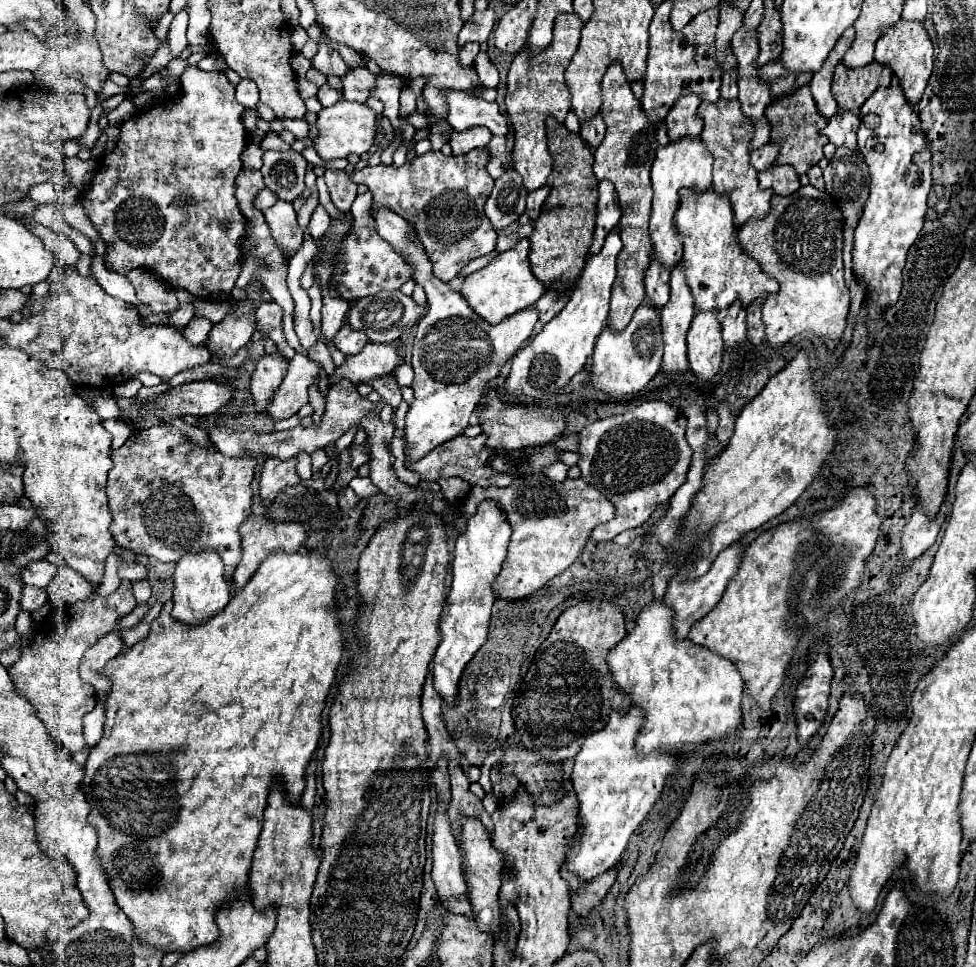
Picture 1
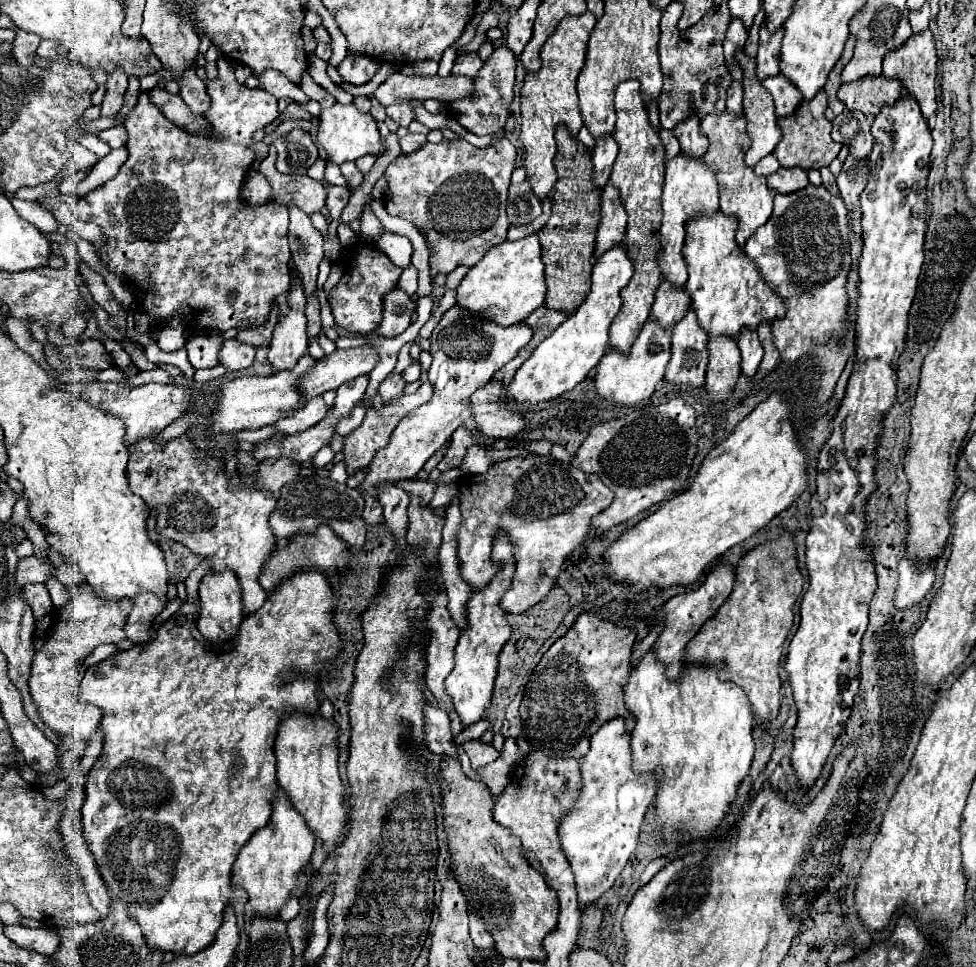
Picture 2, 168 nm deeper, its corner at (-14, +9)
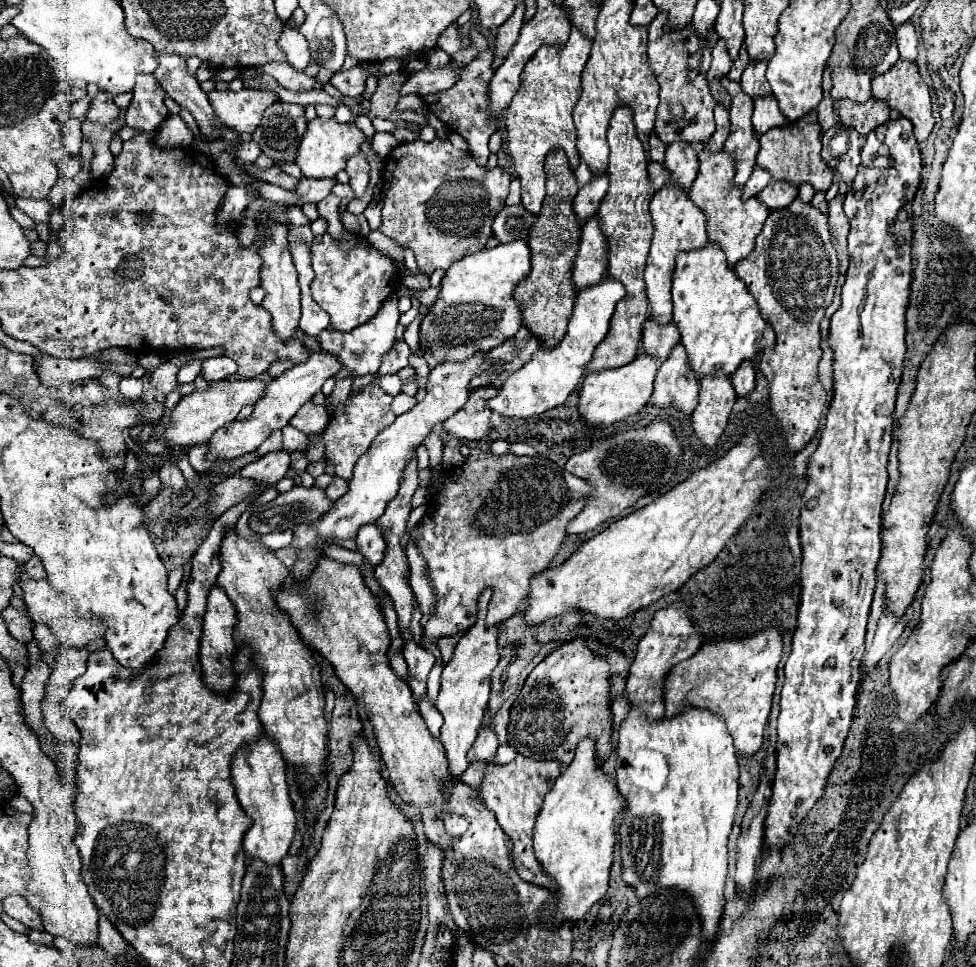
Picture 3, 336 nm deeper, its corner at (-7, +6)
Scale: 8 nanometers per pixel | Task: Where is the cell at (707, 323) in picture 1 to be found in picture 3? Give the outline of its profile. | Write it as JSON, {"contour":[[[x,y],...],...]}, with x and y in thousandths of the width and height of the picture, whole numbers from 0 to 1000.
{"contour":[[[725,388],[725,392],[717,392],[717,413],[709,427],[709,442],[723,462],[732,462],[738,454],[754,411],[746,388]]]}

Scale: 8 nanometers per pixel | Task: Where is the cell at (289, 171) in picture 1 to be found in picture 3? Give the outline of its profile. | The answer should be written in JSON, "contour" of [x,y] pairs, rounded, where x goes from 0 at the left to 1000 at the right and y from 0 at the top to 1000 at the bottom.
{"contour":[[[281,107],[273,113],[260,146],[281,169],[301,169],[315,129],[309,109]]]}

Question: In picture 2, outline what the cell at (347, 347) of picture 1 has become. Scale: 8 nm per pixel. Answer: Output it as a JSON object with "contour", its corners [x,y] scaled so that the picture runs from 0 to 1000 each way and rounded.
{"contour":[[[368,250],[358,259],[356,265],[356,279],[347,294],[337,302],[337,314],[339,323],[343,327],[343,333],[347,339],[353,339],[360,345],[378,345],[382,343],[390,333],[390,321],[392,321],[392,308],[397,302],[401,302],[407,296],[407,290],[411,285],[411,277],[405,275],[390,259],[386,259],[382,252]]]}

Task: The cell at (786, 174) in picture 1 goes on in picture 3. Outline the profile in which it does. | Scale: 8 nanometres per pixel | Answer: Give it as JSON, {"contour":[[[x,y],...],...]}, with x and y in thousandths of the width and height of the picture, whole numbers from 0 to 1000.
{"contour":[[[789,187],[779,200],[777,206],[789,214],[789,216],[801,216],[807,214],[818,204],[818,193],[807,187]]]}

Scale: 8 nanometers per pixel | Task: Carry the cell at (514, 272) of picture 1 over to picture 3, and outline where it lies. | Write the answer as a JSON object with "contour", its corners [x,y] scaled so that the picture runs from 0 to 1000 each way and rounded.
{"contour":[[[537,247],[514,251],[504,257],[494,257],[488,264],[477,264],[475,268],[467,270],[455,284],[451,295],[451,305],[447,313],[441,317],[439,326],[432,330],[430,336],[430,357],[439,357],[445,363],[449,373],[475,373],[488,363],[504,363],[506,359],[514,357],[518,351],[529,346],[535,338],[535,322],[531,311],[527,309],[527,299],[533,291],[537,291],[543,282],[543,255]]]}

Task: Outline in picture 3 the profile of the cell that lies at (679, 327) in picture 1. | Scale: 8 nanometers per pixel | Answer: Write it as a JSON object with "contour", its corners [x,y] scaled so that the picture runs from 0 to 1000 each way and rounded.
{"contour":[[[693,355],[689,367],[678,373],[672,394],[668,417],[674,421],[691,419],[701,427],[709,427],[715,419],[715,392],[705,384],[705,367],[701,367],[701,357]]]}

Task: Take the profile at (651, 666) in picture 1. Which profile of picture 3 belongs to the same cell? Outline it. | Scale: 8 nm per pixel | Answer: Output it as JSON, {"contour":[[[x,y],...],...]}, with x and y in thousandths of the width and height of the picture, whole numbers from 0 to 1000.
{"contour":[[[648,729],[643,733],[643,739],[633,754],[633,775],[631,775],[631,808],[633,808],[631,812],[633,812],[633,818],[637,820],[637,824],[641,826],[641,845],[643,845],[643,847],[633,849],[633,861],[635,861],[633,870],[635,870],[637,899],[639,899],[637,909],[654,921],[656,930],[666,923],[672,923],[674,919],[697,919],[697,921],[703,921],[705,926],[709,926],[709,930],[713,934],[713,942],[719,950],[719,963],[721,963],[723,973],[734,967],[736,952],[738,952],[740,940],[742,940],[742,913],[744,913],[744,905],[746,905],[744,872],[746,872],[746,863],[750,857],[752,839],[756,832],[756,804],[758,804],[758,795],[756,795],[756,781],[754,781],[754,772],[750,768],[750,760],[746,760],[744,748],[734,737],[730,737],[721,731],[701,731],[691,741],[678,741],[678,744],[666,748],[664,739],[660,737],[658,731]]]}

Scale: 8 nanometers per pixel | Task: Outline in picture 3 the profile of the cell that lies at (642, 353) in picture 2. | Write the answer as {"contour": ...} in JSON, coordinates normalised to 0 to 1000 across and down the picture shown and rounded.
{"contour":[[[658,363],[652,367],[648,375],[635,382],[619,382],[613,386],[602,386],[598,390],[598,396],[594,402],[594,415],[592,415],[592,423],[596,431],[607,440],[623,442],[629,435],[637,435],[643,429],[654,427],[668,408],[668,396],[676,375],[678,375],[676,371],[668,371],[668,367],[660,367]]]}

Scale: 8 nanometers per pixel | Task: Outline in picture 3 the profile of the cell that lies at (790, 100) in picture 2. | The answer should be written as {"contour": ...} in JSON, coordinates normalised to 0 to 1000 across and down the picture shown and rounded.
{"contour":[[[787,98],[787,102],[773,102],[773,119],[770,119],[775,140],[785,138],[791,131],[805,131],[809,125],[797,113],[795,100]]]}

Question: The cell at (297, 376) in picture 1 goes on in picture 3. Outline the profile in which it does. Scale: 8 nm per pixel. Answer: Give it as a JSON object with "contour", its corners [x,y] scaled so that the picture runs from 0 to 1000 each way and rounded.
{"contour":[[[227,392],[221,396],[213,396],[213,402],[189,408],[176,425],[176,440],[170,446],[158,450],[170,460],[197,462],[197,460],[213,458],[225,442],[238,437],[246,427],[246,423],[252,419],[260,419],[270,408],[270,404],[273,404],[273,396],[266,392],[242,392],[242,394]]]}

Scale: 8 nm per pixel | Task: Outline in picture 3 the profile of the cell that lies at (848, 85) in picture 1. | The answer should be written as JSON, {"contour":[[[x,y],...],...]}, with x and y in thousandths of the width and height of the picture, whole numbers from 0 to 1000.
{"contour":[[[863,102],[855,107],[855,113],[861,119],[861,125],[867,131],[875,131],[881,140],[889,140],[895,131],[908,127],[912,123],[912,111],[906,104],[889,102],[889,107],[873,107],[871,102]]]}

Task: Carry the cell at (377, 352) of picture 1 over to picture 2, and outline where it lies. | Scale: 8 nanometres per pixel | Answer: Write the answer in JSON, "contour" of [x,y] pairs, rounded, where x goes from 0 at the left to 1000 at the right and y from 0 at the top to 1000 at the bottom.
{"contour":[[[380,358],[343,362],[341,366],[331,368],[325,372],[323,381],[313,385],[310,393],[306,393],[306,405],[310,407],[308,418],[315,418],[321,410],[333,407],[335,403],[345,403],[356,393],[378,387],[386,372],[384,360]]]}

